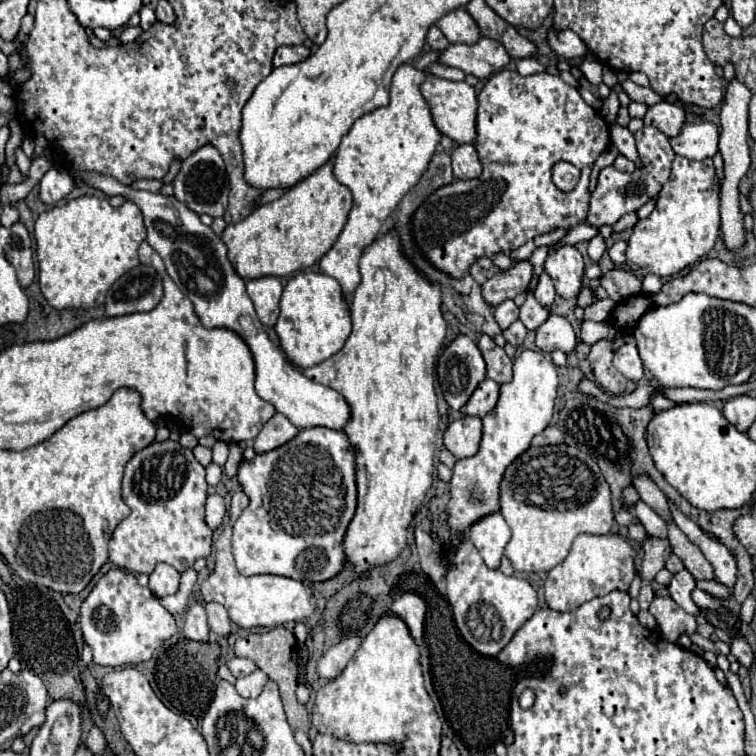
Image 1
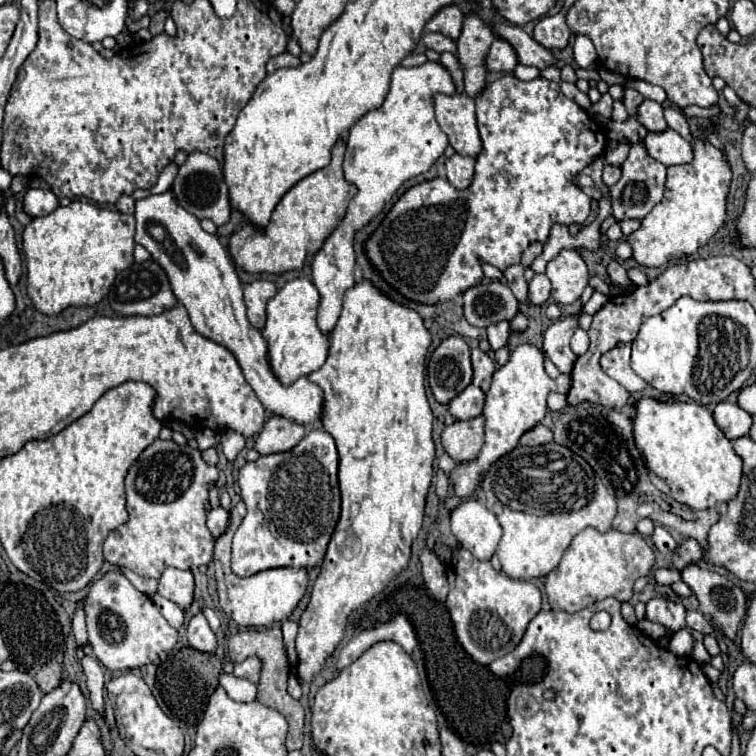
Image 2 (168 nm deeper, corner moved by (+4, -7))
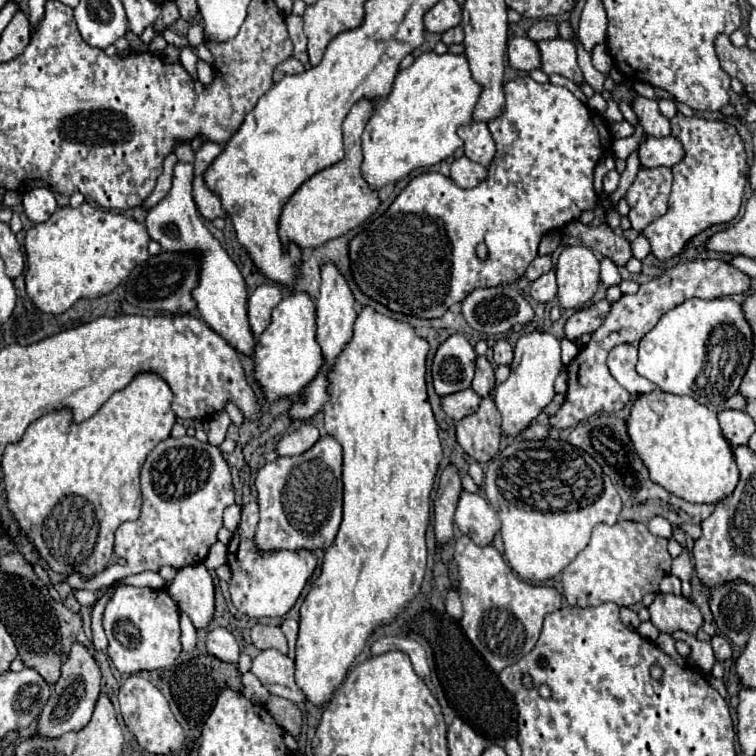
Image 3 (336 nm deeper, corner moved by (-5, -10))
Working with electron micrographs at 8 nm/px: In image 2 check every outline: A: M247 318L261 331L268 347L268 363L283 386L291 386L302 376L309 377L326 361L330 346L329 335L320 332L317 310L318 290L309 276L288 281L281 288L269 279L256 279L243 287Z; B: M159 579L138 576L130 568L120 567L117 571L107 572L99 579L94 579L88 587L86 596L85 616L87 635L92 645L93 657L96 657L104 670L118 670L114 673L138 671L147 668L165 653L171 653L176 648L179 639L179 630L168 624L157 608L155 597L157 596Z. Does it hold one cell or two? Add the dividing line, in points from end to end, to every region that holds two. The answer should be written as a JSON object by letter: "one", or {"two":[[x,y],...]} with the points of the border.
{"A":{"two":[[278,288],[276,293],[265,304],[266,317],[261,331]]},"B":{"two":[[118,569],[137,589],[154,598]]}}

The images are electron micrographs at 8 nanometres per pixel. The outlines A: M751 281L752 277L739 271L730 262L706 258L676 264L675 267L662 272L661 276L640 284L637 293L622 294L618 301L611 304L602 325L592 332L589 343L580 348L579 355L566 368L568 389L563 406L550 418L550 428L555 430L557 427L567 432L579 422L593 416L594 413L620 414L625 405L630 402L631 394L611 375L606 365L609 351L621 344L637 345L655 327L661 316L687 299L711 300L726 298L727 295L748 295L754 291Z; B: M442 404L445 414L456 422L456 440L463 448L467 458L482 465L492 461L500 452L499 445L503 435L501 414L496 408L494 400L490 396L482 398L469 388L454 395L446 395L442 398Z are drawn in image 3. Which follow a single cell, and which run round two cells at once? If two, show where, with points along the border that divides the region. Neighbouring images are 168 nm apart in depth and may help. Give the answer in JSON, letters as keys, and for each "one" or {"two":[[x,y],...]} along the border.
{"A":"one","B":{"two":[[482,398],[478,408],[472,414],[456,422]]}}

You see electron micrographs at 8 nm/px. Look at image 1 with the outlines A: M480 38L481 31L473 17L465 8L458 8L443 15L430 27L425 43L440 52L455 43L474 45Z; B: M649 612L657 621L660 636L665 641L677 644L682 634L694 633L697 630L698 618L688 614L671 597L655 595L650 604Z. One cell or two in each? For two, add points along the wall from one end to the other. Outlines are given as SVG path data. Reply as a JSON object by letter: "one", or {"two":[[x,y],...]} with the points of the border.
{"A":{"two":[[435,23],[437,28],[451,43]]},"B":"one"}

